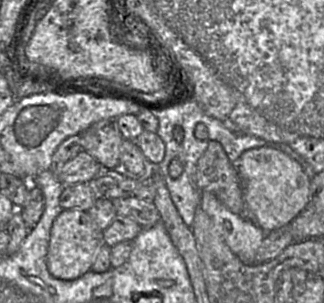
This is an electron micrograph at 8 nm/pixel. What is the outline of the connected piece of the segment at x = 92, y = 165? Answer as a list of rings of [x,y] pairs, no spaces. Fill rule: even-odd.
[[[85,150],[62,165],[53,165],[58,180],[69,186],[77,183],[89,183],[102,171],[102,166]]]

